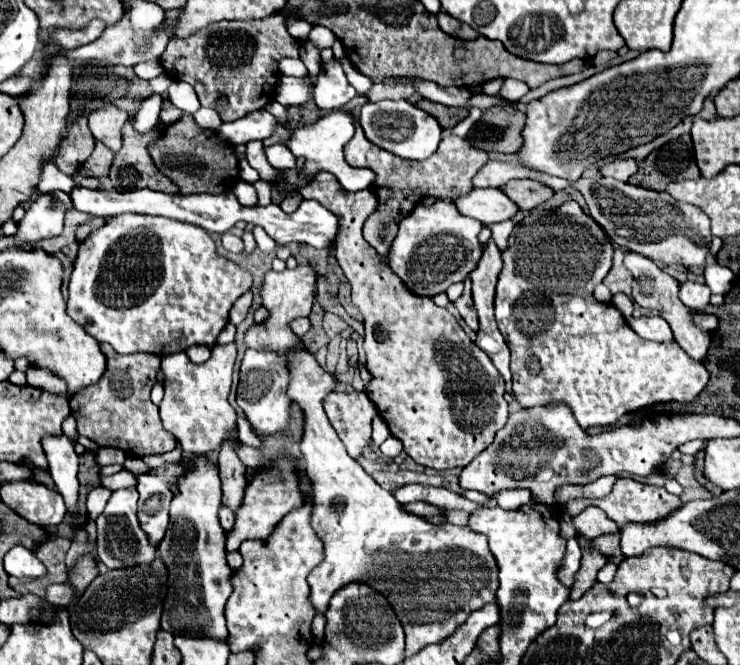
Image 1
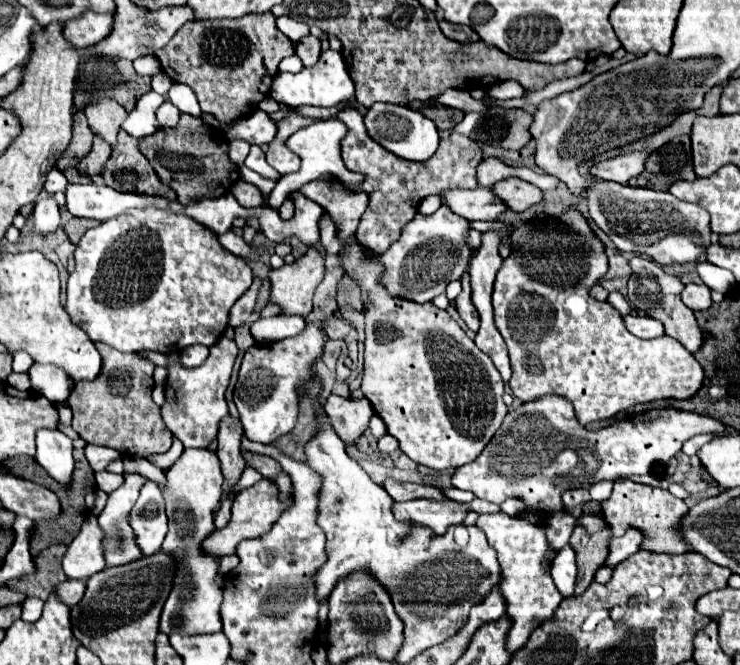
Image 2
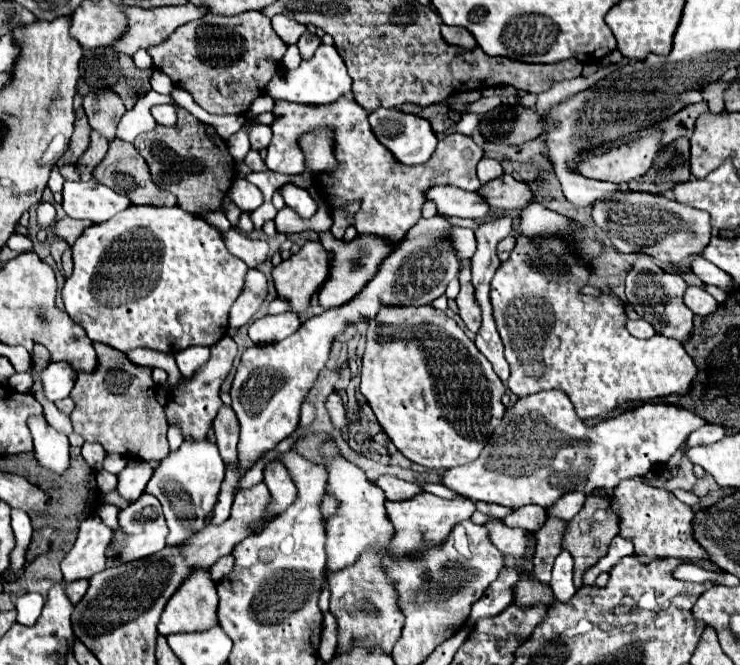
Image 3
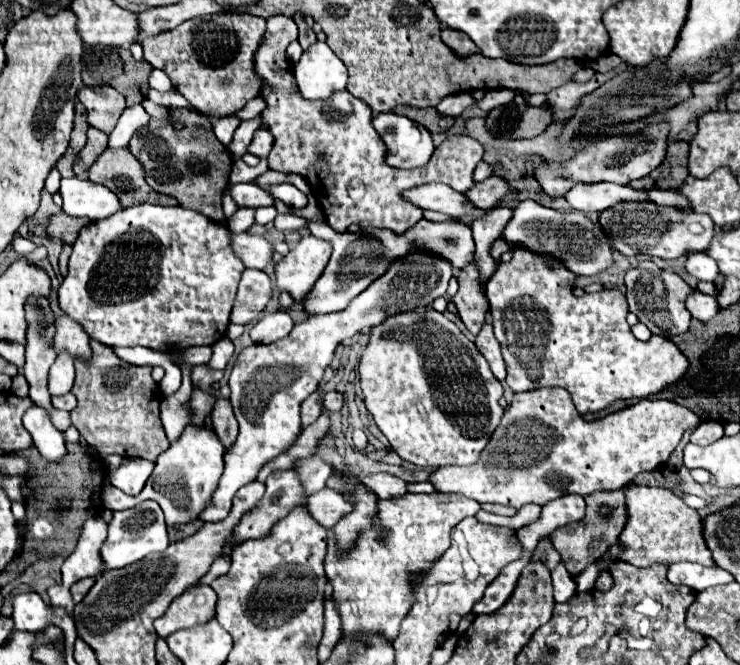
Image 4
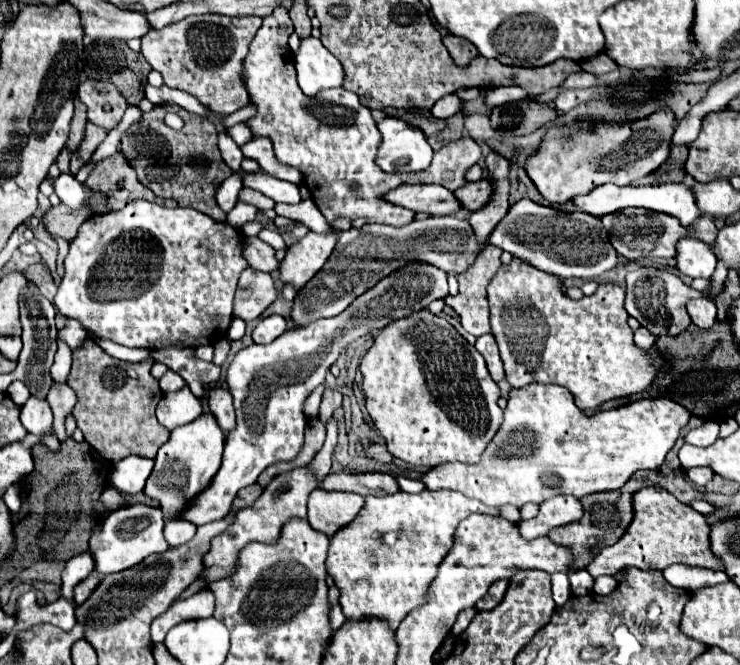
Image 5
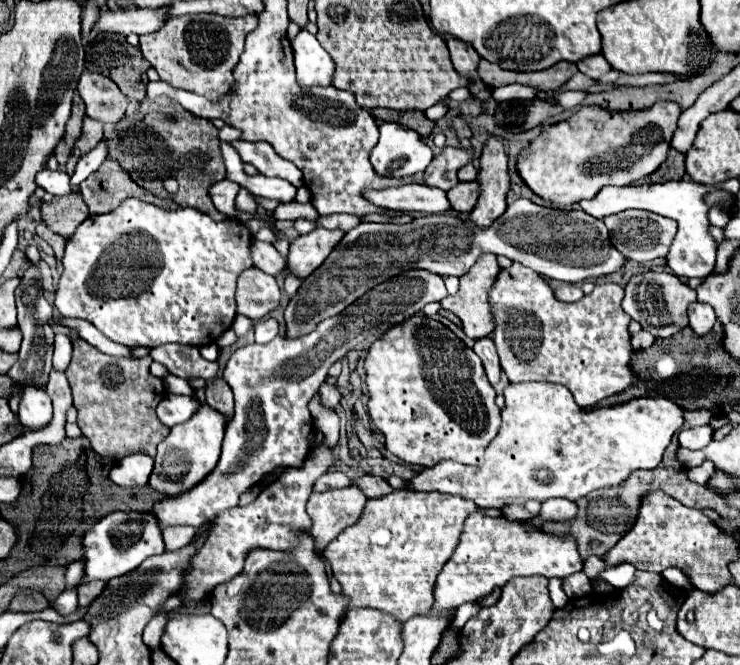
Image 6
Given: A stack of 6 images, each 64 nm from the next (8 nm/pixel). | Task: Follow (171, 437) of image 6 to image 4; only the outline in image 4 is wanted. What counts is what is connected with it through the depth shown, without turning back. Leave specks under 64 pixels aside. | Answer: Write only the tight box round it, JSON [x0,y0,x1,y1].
[102,424,224,526]

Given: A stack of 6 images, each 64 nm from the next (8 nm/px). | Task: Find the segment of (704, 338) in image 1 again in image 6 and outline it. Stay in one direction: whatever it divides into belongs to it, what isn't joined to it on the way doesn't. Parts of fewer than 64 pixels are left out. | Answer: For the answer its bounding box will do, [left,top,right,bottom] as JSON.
[622,272,696,338]

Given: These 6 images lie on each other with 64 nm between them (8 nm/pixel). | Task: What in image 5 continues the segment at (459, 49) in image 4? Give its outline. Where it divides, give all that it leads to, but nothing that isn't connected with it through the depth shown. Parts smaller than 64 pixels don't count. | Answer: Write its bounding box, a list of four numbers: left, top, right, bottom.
[444,34,478,66]

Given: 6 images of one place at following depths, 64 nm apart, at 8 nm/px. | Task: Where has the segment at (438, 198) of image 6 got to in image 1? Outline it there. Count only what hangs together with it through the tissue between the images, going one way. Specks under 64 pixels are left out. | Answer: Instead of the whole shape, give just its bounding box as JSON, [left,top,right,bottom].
[454,188,518,224]

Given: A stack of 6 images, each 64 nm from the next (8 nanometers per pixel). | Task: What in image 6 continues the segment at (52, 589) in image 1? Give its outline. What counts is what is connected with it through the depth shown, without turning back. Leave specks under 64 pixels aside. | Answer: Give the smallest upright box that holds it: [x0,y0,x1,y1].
[78,582,104,606]

